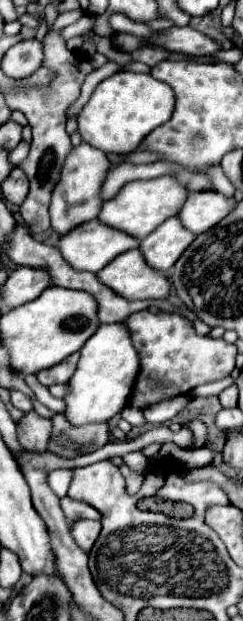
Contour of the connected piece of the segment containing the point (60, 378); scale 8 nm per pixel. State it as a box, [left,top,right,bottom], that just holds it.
[37,353,79,387]

